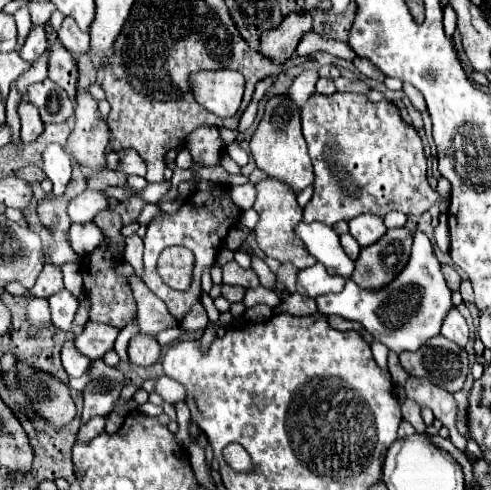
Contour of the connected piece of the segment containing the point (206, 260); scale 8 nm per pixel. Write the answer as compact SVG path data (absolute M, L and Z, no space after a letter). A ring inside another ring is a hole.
M210 182L212 184L212 192L194 192L190 196L188 202L184 202L176 212L162 212L158 216L164 216L160 220L152 220L148 224L148 232L144 236L144 284L160 298L166 302L170 314L180 322L188 312L190 308L200 302L200 276L206 268L210 268L216 260L216 254L218 254L218 248L222 246L228 230L240 220L240 214L242 210L232 202L230 198L230 186L222 186L222 184L216 184L216 182ZM170 246L186 246L194 252L196 256L196 272L194 272L194 280L192 280L192 286L190 290L186 292L178 292L178 290L172 290L168 288L162 278L158 276L156 272L156 260L160 256L160 252L164 248L170 248Z

